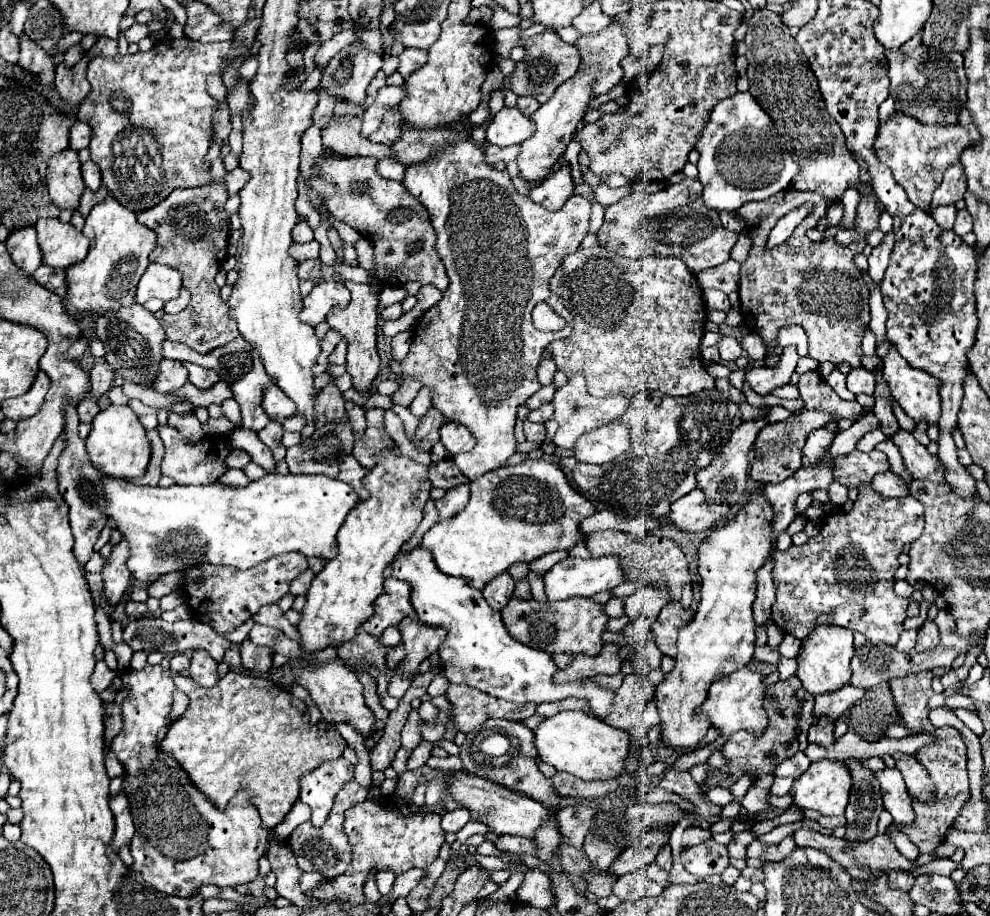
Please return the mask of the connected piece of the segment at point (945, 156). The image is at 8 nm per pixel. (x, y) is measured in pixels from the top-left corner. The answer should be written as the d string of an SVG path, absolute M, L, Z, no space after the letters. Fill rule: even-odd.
M893 113L885 125L879 125L873 149L877 159L891 169L895 181L907 191L911 203L915 203L921 211L927 211L933 191L941 185L945 167L959 161L959 155L971 143L971 133L961 125L923 125L915 117Z

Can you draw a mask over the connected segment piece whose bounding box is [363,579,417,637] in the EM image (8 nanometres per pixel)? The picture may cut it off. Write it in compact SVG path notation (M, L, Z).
M385 579L383 595L379 595L375 601L375 615L363 623L363 629L371 635L381 637L387 627L399 625L403 617L411 617L415 621L417 613L411 607L409 595L409 583L399 579Z

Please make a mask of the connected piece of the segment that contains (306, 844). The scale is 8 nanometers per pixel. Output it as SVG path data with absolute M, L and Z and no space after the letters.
M349 781L345 783L345 787L337 793L335 797L335 805L333 805L333 811L329 813L327 821L323 827L313 827L311 821L307 823L301 823L289 837L289 845L293 847L295 855L297 855L297 863L303 871L319 871L323 875L327 875L329 879L331 877L337 877L337 875L343 875L351 863L351 845L349 845L349 839L343 831L343 819L345 819L345 811L349 811L349 807L353 805L359 805L367 799L367 791L363 787L359 787L359 783L355 781Z

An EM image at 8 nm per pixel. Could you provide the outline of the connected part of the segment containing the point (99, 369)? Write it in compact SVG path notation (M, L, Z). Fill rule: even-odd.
M97 363L89 373L89 393L93 397L101 397L113 385L113 369L107 363Z

